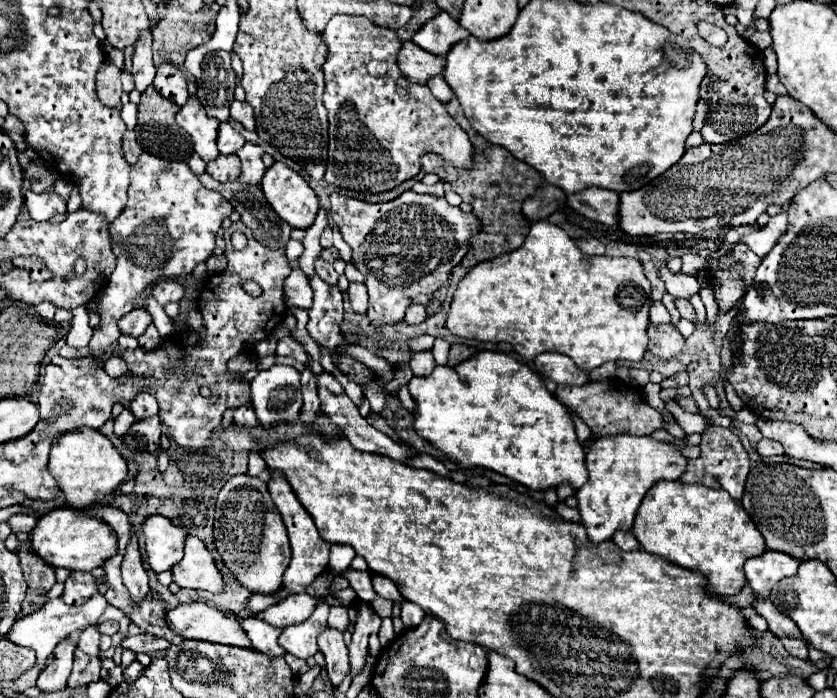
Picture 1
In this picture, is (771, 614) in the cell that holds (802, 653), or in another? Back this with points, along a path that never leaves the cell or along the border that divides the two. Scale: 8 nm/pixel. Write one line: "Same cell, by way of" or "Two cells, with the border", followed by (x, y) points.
Two cells, with the border (779, 638), (795, 637), (800, 638), (802, 641), (805, 641)

